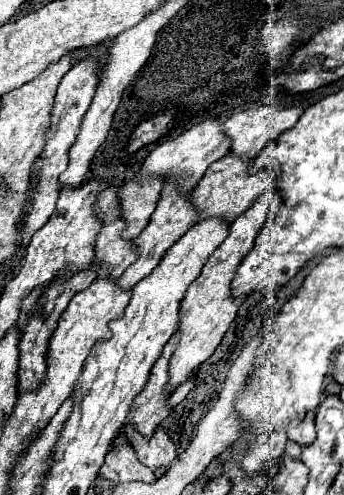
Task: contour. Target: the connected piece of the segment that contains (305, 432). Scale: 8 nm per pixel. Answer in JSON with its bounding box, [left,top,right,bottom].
[288,411,316,447]

